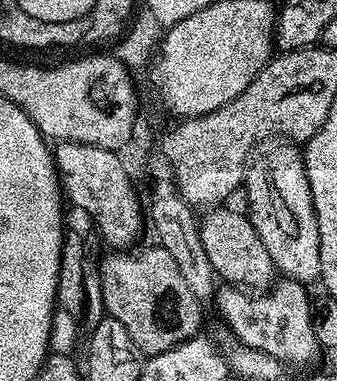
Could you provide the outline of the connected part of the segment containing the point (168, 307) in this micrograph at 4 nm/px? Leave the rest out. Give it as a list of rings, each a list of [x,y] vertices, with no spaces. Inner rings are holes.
[[[160,246],[142,248],[104,255],[99,270],[106,315],[117,318],[139,351],[150,358],[200,335],[203,312],[169,251]]]

